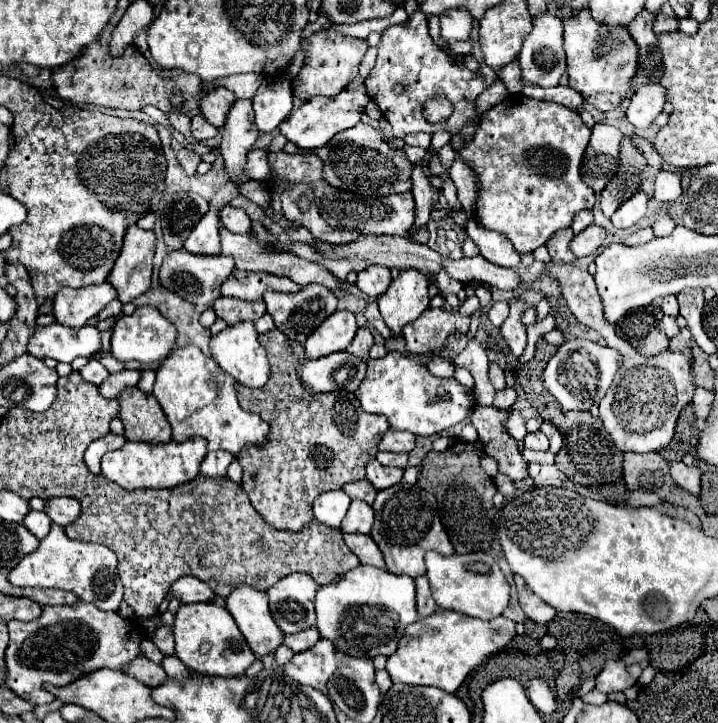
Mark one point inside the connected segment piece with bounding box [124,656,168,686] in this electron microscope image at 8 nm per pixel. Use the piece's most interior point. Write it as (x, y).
(145, 670)

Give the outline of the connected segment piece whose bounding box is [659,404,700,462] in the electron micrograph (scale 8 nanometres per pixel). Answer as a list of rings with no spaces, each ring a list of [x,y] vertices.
[[[690,404],[682,410],[678,424],[676,424],[676,434],[670,442],[668,448],[660,451],[660,455],[666,461],[680,461],[686,452],[694,452],[698,446],[698,426],[696,426],[696,416],[690,408]]]

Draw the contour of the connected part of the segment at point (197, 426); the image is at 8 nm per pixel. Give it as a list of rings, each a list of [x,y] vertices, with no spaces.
[[[184,346],[170,352],[156,372],[154,396],[172,426],[174,442],[202,436],[208,440],[208,450],[228,450],[238,458],[244,448],[262,446],[268,440],[270,426],[260,420],[258,414],[240,408],[236,400],[236,380],[230,374],[224,374],[220,366],[216,366],[216,362],[210,356],[204,356],[196,346]]]

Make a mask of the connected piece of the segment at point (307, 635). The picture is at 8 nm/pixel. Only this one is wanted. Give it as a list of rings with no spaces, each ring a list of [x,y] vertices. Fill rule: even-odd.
[[[312,626],[312,628],[302,630],[302,632],[298,632],[298,634],[286,636],[286,638],[284,638],[284,644],[290,646],[294,652],[304,652],[304,650],[308,650],[310,646],[314,646],[318,640],[320,640],[320,632],[318,632],[316,626]]]

